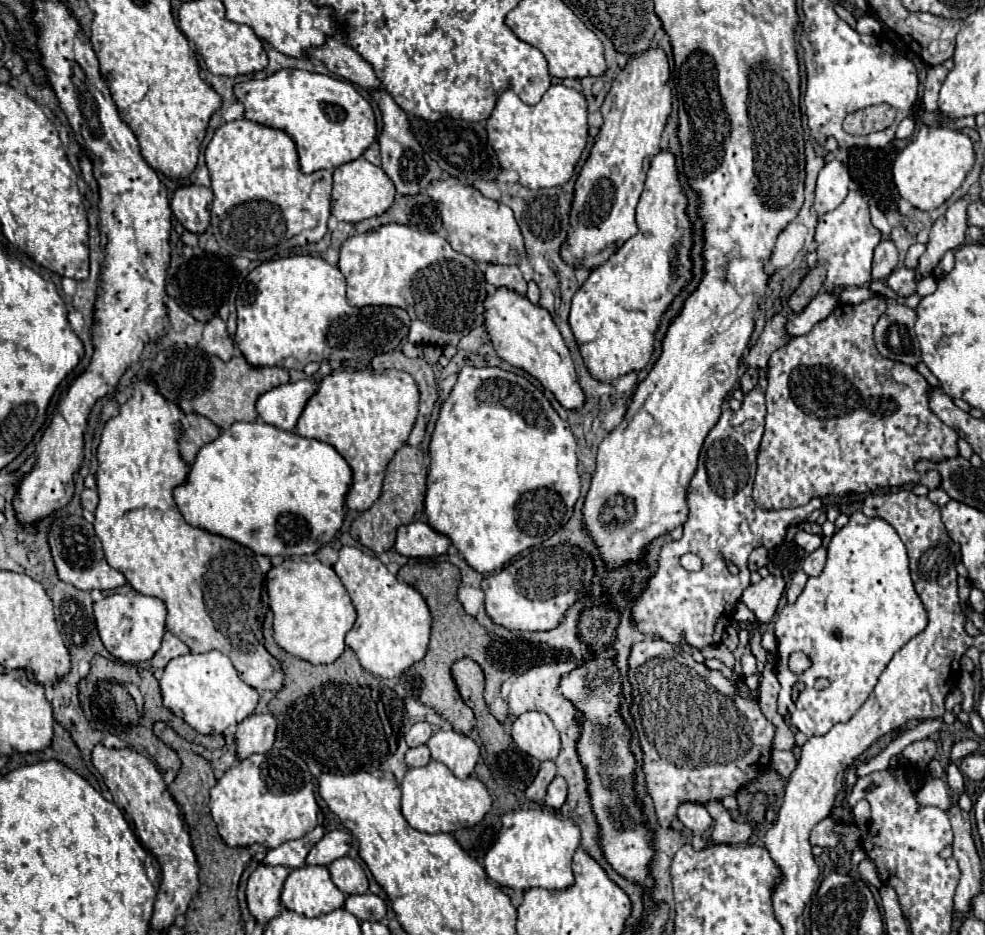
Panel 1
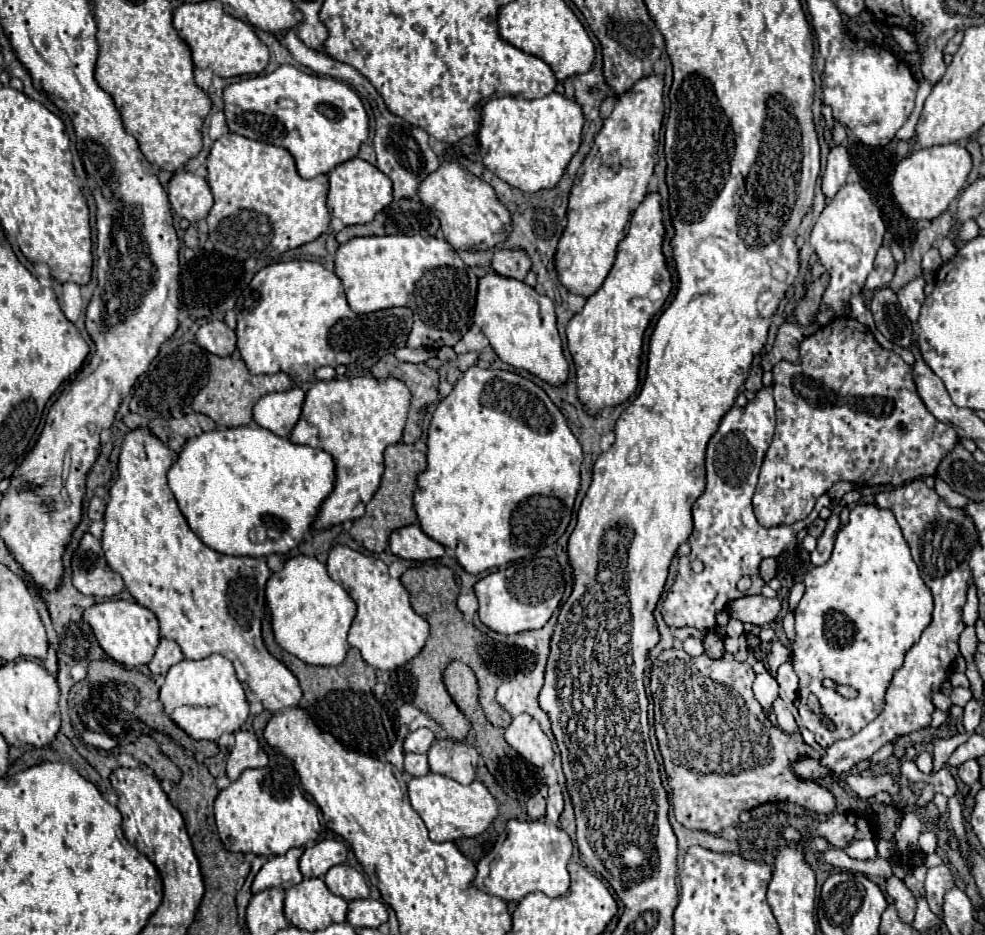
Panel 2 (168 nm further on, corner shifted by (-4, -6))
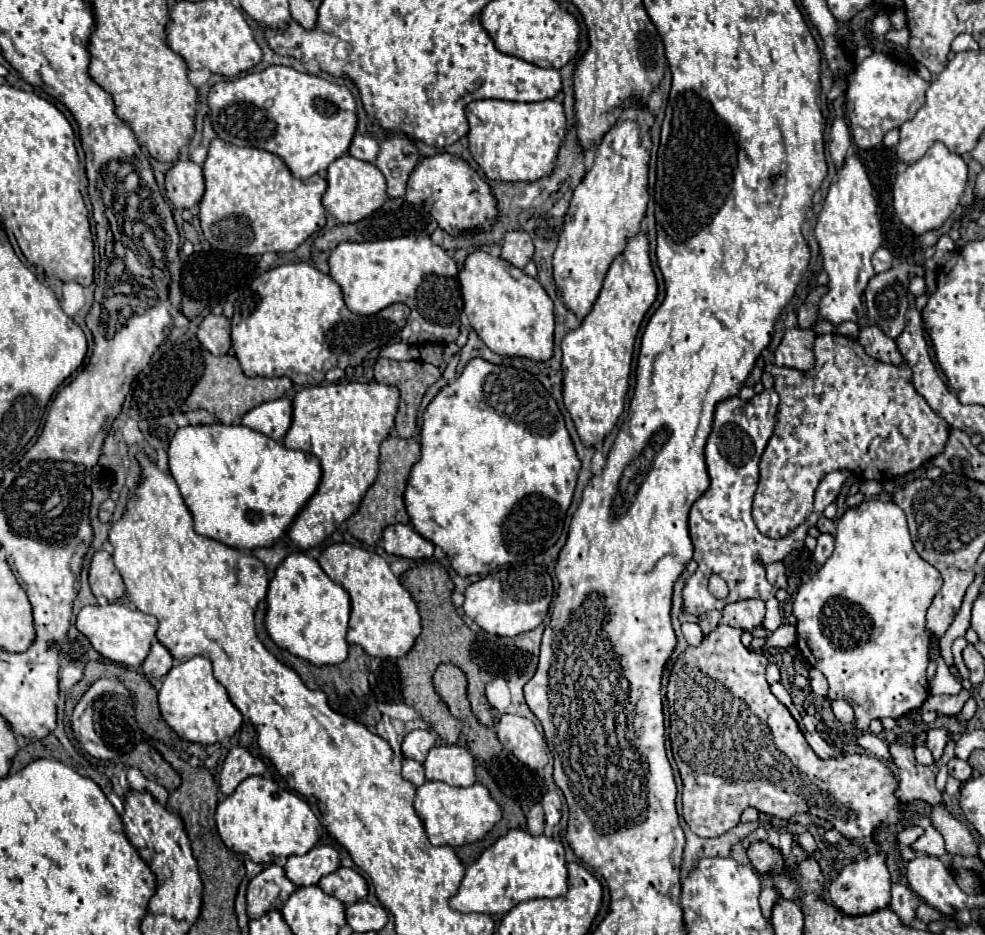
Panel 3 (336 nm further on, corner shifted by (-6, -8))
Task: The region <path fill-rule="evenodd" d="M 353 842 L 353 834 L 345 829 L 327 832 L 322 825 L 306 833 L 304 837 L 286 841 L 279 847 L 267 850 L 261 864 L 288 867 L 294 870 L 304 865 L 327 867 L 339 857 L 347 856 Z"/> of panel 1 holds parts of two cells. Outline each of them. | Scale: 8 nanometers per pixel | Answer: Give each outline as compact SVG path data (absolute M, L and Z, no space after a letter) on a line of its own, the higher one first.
M319 825L300 839L286 841L286 843L282 843L279 847L269 849L262 855L261 864L272 867L280 865L291 870L304 867L306 856L310 849L322 839L325 832L324 827Z
M345 829L326 831L322 839L310 849L305 865L327 867L339 857L347 856L352 842L353 834Z

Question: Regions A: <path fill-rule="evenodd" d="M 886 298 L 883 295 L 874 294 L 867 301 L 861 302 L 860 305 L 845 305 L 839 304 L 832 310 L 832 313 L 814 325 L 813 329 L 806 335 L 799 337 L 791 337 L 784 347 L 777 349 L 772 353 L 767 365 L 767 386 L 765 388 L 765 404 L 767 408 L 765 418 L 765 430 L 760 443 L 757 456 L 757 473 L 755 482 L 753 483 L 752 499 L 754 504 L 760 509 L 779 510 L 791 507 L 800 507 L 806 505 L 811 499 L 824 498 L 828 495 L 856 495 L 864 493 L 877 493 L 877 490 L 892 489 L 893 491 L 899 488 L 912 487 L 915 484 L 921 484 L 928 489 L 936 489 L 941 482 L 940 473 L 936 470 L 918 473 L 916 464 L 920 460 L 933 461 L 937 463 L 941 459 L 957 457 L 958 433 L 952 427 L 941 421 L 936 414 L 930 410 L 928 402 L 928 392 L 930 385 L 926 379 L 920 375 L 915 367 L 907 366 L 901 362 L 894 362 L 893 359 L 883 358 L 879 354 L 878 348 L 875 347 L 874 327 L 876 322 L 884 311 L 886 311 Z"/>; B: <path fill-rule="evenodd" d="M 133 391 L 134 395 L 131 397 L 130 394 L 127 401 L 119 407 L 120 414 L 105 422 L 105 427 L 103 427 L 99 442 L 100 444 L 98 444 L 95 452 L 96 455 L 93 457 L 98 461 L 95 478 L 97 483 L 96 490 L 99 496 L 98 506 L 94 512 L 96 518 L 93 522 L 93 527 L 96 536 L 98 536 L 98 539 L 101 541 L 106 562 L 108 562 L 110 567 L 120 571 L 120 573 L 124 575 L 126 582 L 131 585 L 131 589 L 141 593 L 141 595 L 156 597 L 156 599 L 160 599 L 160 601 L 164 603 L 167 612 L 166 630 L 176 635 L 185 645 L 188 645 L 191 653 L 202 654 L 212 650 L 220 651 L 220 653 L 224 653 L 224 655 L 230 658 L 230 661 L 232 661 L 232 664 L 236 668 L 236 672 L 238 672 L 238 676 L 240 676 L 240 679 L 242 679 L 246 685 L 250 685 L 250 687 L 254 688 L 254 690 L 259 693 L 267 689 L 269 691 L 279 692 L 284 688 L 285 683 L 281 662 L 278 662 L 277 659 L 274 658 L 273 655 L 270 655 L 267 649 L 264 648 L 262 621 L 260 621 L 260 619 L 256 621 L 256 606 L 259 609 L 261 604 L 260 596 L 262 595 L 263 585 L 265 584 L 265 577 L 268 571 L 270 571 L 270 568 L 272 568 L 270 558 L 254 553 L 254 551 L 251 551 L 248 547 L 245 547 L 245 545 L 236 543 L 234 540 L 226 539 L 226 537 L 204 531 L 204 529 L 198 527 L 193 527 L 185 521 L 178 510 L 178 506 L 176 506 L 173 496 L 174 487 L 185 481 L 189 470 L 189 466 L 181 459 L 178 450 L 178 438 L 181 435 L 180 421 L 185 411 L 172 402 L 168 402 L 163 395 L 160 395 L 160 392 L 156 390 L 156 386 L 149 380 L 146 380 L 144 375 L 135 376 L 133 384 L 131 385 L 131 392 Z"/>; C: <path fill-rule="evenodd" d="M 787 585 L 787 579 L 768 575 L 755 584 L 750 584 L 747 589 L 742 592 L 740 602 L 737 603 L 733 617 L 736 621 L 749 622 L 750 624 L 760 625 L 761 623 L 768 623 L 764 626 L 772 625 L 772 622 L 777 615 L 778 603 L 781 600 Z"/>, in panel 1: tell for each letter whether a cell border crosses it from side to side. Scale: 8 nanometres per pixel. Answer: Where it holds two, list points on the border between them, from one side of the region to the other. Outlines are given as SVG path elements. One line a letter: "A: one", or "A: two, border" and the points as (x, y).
A: one
B: one
C: two, border (740, 602), (755, 616), (757, 622)

